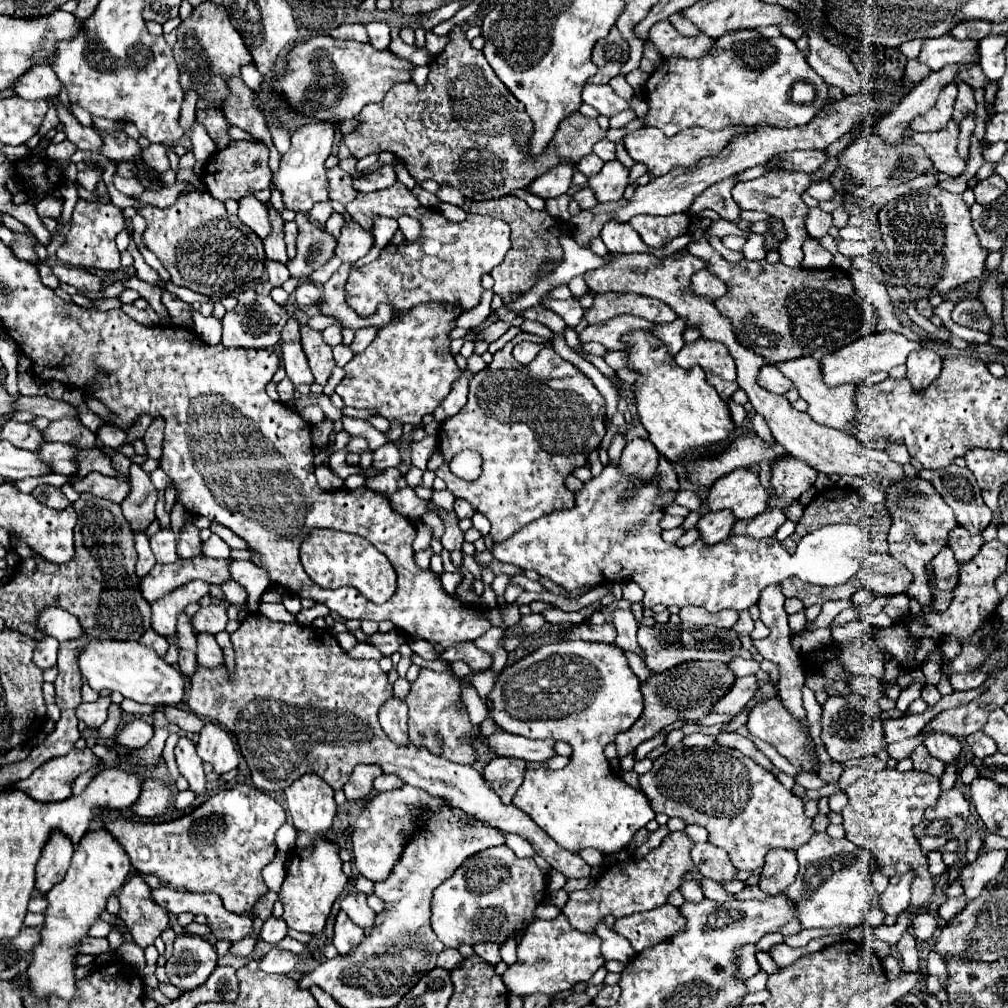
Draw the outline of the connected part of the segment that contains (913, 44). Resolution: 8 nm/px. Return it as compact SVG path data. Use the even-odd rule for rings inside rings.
M921 39L907 41L907 43L901 45L901 55L905 55L907 59L917 59L917 55L919 55L919 51L921 51L921 45L923 45Z

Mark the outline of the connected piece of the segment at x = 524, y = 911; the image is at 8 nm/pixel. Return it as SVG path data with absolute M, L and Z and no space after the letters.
M507 845L485 849L469 857L445 883L441 883L433 895L433 931L443 941L445 947L459 949L461 945L477 943L497 943L519 937L525 925L535 921L537 905L547 897L547 875L537 867L533 859L519 859Z

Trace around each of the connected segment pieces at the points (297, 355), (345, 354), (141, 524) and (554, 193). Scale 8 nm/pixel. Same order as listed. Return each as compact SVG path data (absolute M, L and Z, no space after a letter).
M281 343L281 359L283 367L287 371L287 377L295 385L311 385L313 383L313 373L307 365L307 357L303 353L301 343Z
M337 345L337 347L333 347L333 355L335 355L335 363L339 367L347 365L353 359L353 353L351 353L349 345Z
M131 465L131 493L121 503L123 515L129 521L133 533L145 531L155 521L155 501L157 491L149 479L149 473L141 469L141 465Z
M561 163L555 165L553 169L549 169L545 175L541 175L539 179L535 179L529 189L535 195L543 195L543 199L551 199L551 197L559 197L563 193L567 193L571 189L571 179L573 179L573 163Z

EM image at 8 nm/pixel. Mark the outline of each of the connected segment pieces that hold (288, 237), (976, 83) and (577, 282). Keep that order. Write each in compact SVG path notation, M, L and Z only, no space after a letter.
M295 221L285 223L285 243L287 243L289 259L295 257L295 239L297 239L297 225L295 225Z
M975 65L975 67L969 67L969 69L959 67L959 71L957 71L957 79L955 79L953 83L955 83L955 85L959 85L959 83L969 83L969 87L977 89L977 87L987 85L987 79L985 79L981 67Z
M577 275L577 277L573 277L573 279L569 281L569 289L571 289L573 297L577 297L577 299L589 291L589 287L587 287L587 283L585 283L583 275Z

